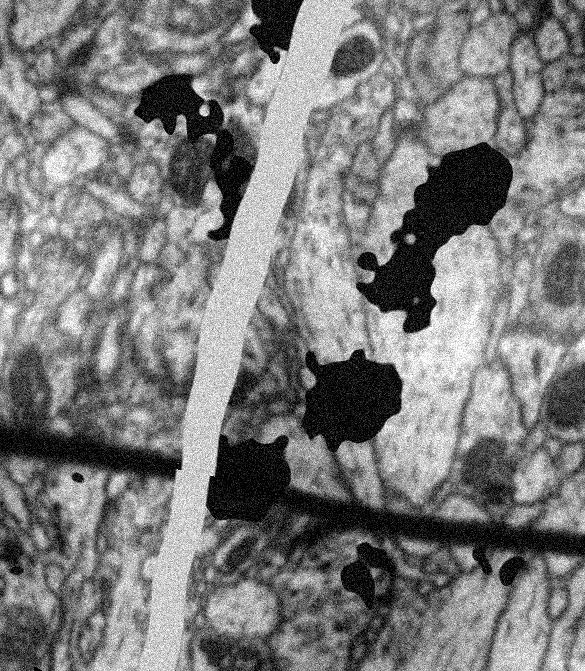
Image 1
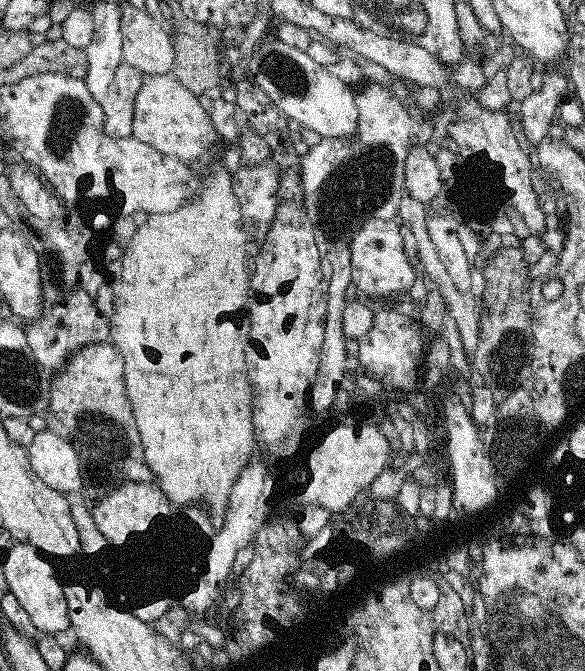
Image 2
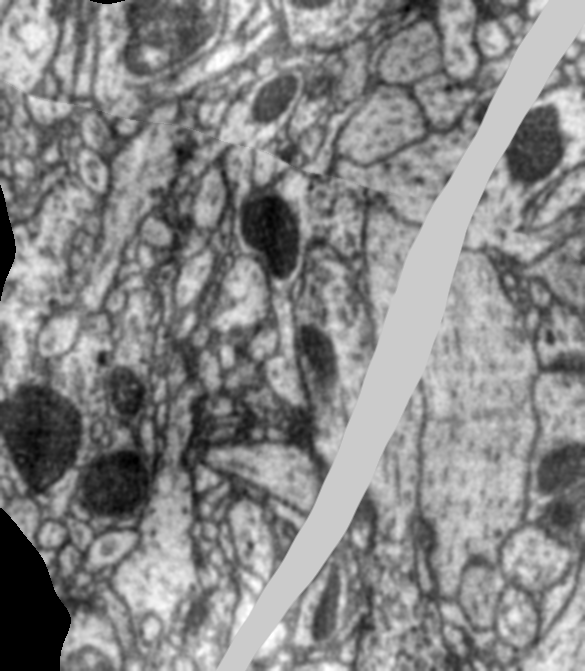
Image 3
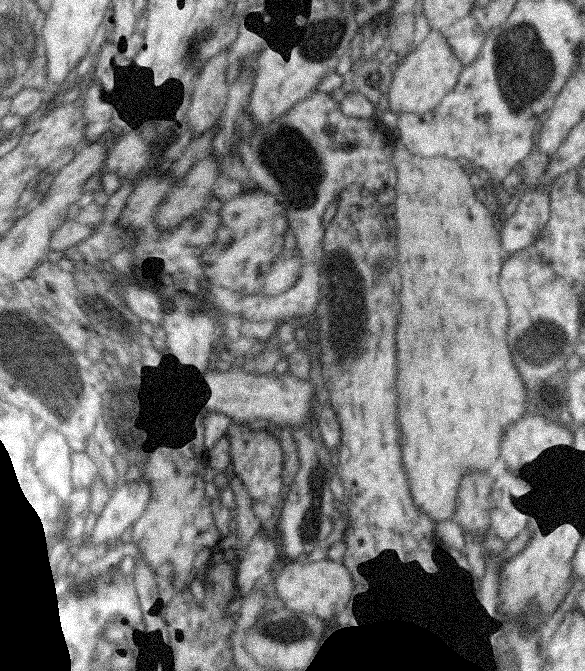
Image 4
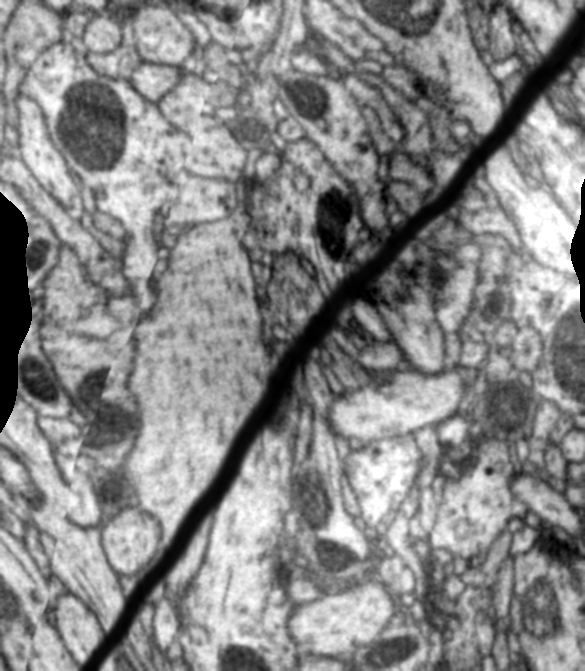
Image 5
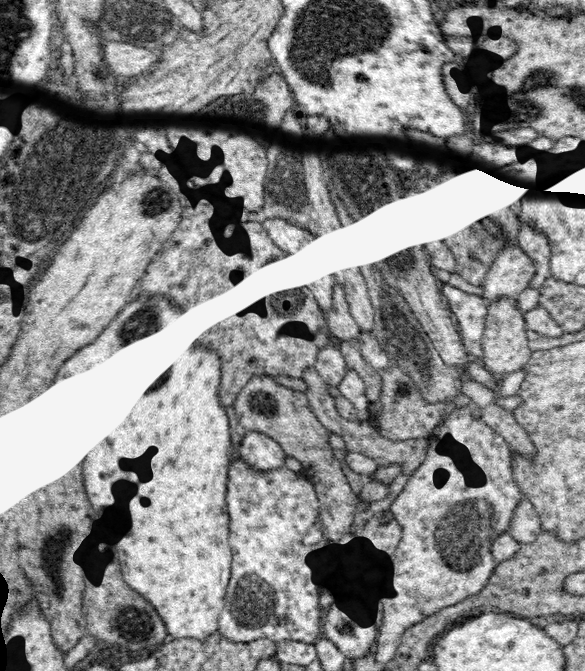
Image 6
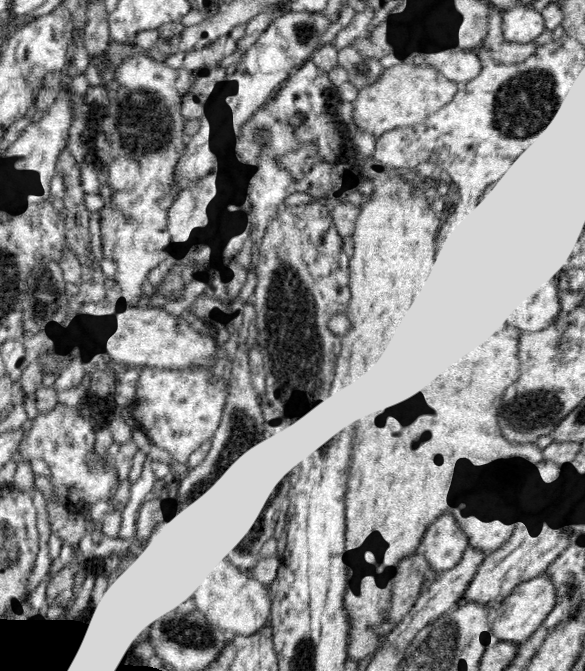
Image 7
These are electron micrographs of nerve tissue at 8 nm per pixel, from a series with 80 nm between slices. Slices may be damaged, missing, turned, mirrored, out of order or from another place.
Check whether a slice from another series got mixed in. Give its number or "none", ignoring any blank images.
6

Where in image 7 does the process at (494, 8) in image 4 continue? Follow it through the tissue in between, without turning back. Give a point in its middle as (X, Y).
(503, 52)

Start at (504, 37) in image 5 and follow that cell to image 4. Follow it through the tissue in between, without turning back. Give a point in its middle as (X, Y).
(123, 0)

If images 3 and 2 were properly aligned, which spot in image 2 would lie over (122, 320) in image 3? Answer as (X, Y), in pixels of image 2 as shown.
(518, 283)

